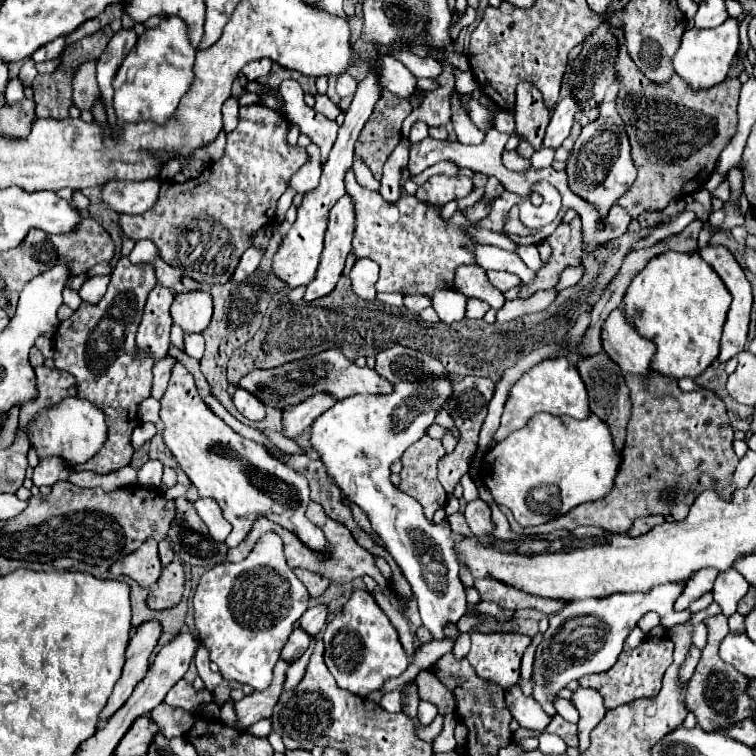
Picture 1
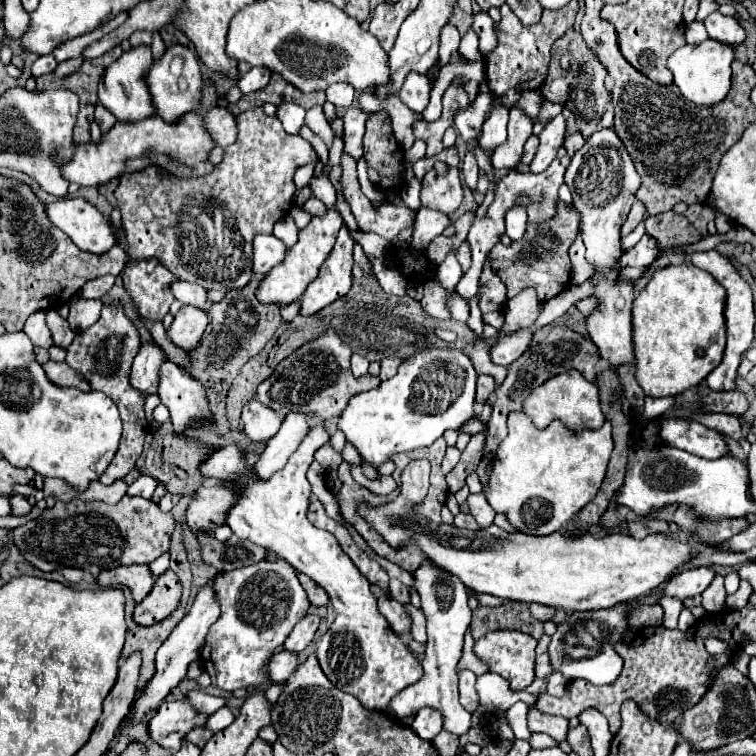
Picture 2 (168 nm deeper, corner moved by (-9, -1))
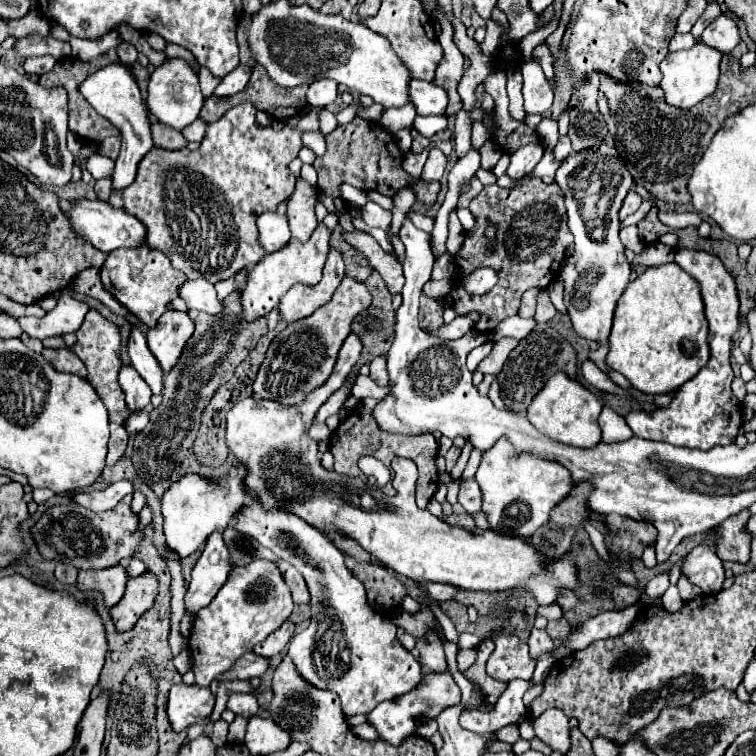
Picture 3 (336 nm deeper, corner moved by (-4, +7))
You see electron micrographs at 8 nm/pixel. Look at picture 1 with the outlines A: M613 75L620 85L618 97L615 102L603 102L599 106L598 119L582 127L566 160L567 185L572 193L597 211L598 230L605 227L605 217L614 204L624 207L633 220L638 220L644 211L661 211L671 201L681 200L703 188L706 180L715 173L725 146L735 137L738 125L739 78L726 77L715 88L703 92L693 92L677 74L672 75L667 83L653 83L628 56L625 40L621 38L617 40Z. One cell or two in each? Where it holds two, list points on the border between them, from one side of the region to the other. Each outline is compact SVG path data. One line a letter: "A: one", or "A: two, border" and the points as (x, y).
A: two, border (615, 102), (636, 170), (633, 183), (618, 198), (617, 203)

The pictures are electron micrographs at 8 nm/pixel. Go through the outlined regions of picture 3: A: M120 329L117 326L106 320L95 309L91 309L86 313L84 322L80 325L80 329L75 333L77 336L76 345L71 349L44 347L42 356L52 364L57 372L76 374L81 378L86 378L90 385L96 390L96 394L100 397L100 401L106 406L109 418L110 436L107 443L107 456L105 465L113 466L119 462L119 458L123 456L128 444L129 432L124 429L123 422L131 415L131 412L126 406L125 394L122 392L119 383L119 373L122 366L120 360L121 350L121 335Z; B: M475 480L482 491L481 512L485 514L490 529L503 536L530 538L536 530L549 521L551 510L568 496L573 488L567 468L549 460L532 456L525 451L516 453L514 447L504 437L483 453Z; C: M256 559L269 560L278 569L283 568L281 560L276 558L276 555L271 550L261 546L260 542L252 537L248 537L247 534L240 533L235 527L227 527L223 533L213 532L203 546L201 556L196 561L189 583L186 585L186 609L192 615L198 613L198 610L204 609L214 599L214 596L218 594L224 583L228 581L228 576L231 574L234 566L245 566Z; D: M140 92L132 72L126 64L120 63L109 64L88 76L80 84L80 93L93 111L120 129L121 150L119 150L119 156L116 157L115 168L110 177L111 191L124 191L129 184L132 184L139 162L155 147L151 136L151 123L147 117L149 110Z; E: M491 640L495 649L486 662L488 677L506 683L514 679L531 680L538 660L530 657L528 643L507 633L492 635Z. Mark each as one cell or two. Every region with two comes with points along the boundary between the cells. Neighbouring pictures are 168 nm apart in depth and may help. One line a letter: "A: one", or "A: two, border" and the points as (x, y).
A: two, border (70, 349), (85, 366), (86, 377)
B: one
C: two, border (223, 533), (222, 539), (230, 552), (231, 562), (234, 565)
D: one
E: one

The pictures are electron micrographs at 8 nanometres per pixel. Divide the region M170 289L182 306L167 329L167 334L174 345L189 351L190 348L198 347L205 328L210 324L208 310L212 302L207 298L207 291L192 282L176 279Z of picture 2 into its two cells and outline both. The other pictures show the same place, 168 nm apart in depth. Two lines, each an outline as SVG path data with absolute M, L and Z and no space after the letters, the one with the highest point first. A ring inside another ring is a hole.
M176 279L170 285L171 292L180 303L190 306L197 306L198 309L208 311L212 302L207 298L207 291L192 282Z
M182 304L171 327L167 329L170 341L183 351L198 347L205 328L210 324L208 311L198 309L197 306Z

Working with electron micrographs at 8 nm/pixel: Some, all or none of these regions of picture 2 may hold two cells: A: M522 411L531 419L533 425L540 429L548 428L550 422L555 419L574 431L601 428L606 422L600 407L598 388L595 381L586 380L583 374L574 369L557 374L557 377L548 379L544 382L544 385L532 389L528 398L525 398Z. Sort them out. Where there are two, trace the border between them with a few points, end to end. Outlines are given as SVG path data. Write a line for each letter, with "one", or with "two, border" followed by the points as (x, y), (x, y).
A: one

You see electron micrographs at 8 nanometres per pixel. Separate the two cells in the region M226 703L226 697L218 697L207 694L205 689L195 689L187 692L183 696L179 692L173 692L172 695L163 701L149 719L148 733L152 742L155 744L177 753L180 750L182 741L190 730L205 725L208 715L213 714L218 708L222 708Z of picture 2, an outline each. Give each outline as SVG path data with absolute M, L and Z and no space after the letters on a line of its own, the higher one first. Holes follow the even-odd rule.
M200 688L187 692L185 697L191 707L193 707L193 710L206 715L213 714L213 712L217 711L218 708L222 708L226 703L226 697L207 694L205 689Z
M179 692L163 701L149 719L148 733L152 742L177 753L190 730L205 725L206 714L197 713Z

